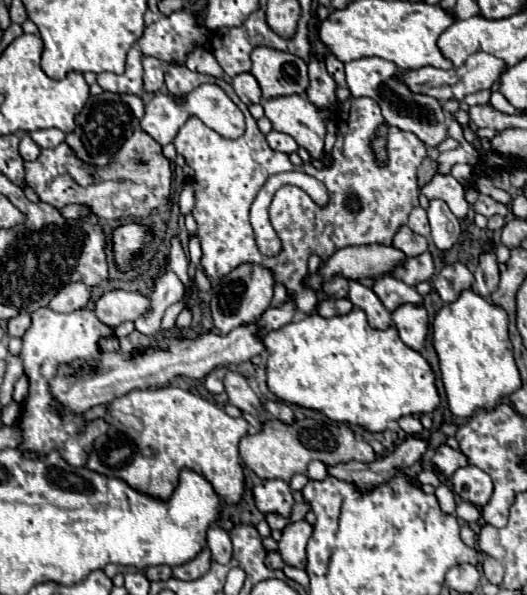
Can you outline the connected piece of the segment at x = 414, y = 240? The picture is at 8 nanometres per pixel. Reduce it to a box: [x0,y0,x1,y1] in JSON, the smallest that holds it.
[393,225,427,257]

